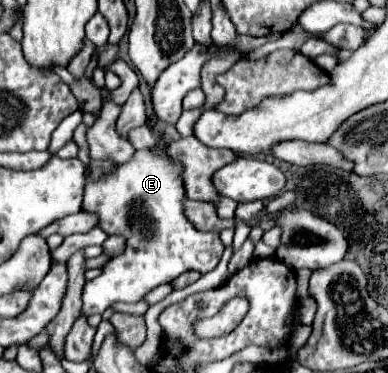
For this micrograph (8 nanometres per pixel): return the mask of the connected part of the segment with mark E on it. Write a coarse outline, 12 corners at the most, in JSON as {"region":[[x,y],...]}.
{"region":[[137,150],[87,176],[83,210],[127,250],[83,290],[83,314],[139,302],[225,250],[183,214],[181,168]]}

